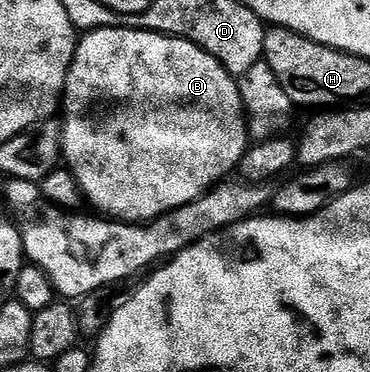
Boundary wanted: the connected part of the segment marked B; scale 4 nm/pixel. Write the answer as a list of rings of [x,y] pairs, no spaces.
[[[113,27],[111,29],[93,29],[85,32],[77,40],[76,54],[66,79],[66,87],[62,98],[62,128],[64,130],[63,164],[74,175],[80,185],[80,192],[93,205],[93,210],[119,219],[125,223],[147,223],[161,217],[163,213],[174,211],[191,201],[197,201],[213,187],[225,180],[227,173],[235,174],[244,154],[250,148],[248,131],[249,118],[246,116],[244,100],[240,94],[237,78],[222,67],[222,63],[214,55],[210,55],[193,41],[185,37],[170,37],[167,33],[153,33],[146,29],[129,29]]]

